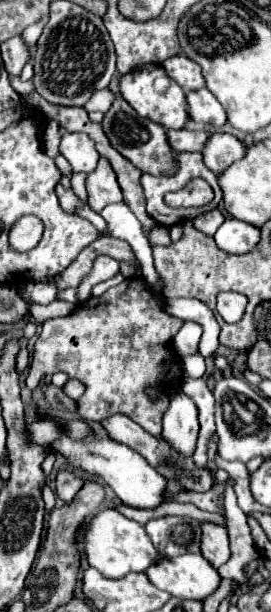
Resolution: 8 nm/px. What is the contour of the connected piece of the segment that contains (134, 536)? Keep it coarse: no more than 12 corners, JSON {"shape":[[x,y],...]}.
{"shape":[[116,508],[86,530],[86,556],[106,578],[160,560],[142,524]]}

